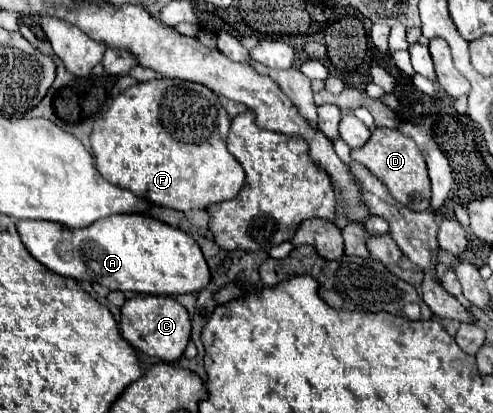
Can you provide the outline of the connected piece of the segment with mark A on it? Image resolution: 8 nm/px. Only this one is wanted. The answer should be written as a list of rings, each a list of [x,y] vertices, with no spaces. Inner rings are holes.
[[[140,214],[108,216],[88,228],[78,228],[78,230],[64,228],[62,224],[48,222],[48,220],[16,220],[16,228],[28,252],[48,270],[60,276],[72,276],[76,280],[86,280],[92,284],[98,282],[110,290],[176,296],[176,294],[200,292],[210,282],[210,268],[198,244],[186,232],[172,228],[150,216],[140,216]]]

